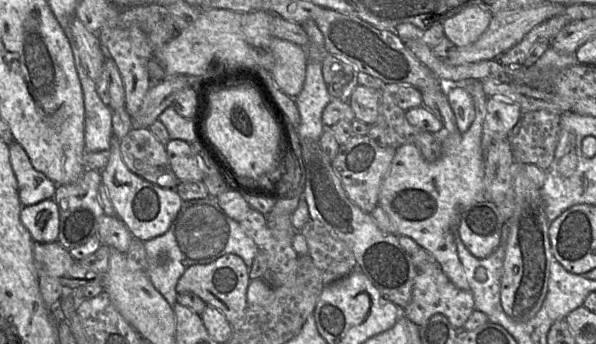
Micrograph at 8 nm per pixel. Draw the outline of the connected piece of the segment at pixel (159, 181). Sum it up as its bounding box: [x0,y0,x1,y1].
[119,127,178,189]

